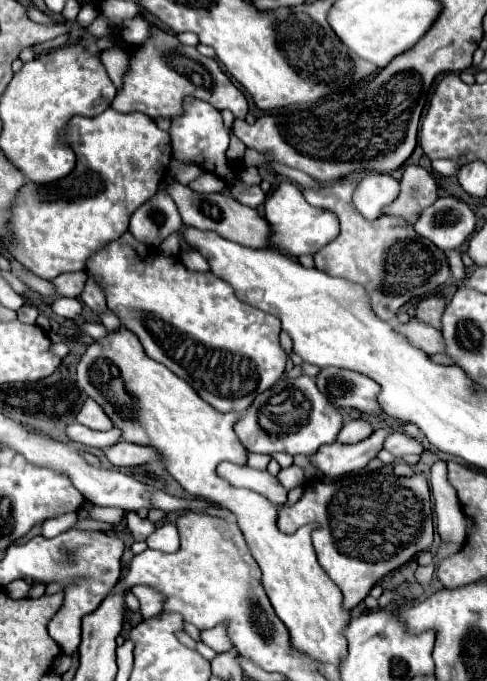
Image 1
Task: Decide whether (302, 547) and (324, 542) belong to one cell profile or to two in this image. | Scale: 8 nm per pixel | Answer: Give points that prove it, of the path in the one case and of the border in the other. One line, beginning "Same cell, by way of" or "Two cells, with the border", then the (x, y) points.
Two cells, with the border (280, 531), (281, 533), (292, 535), (303, 525), (318, 524), (319, 527), (312, 532), (312, 542), (319, 565), (325, 571)

